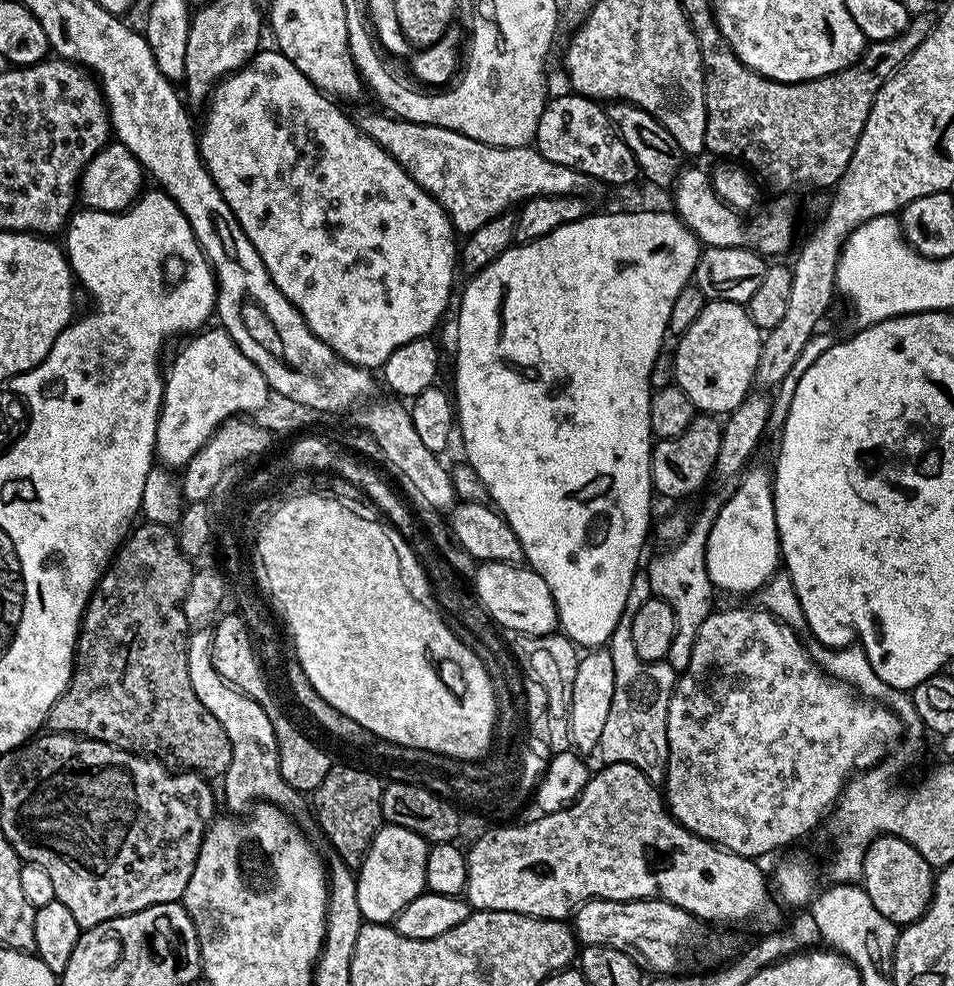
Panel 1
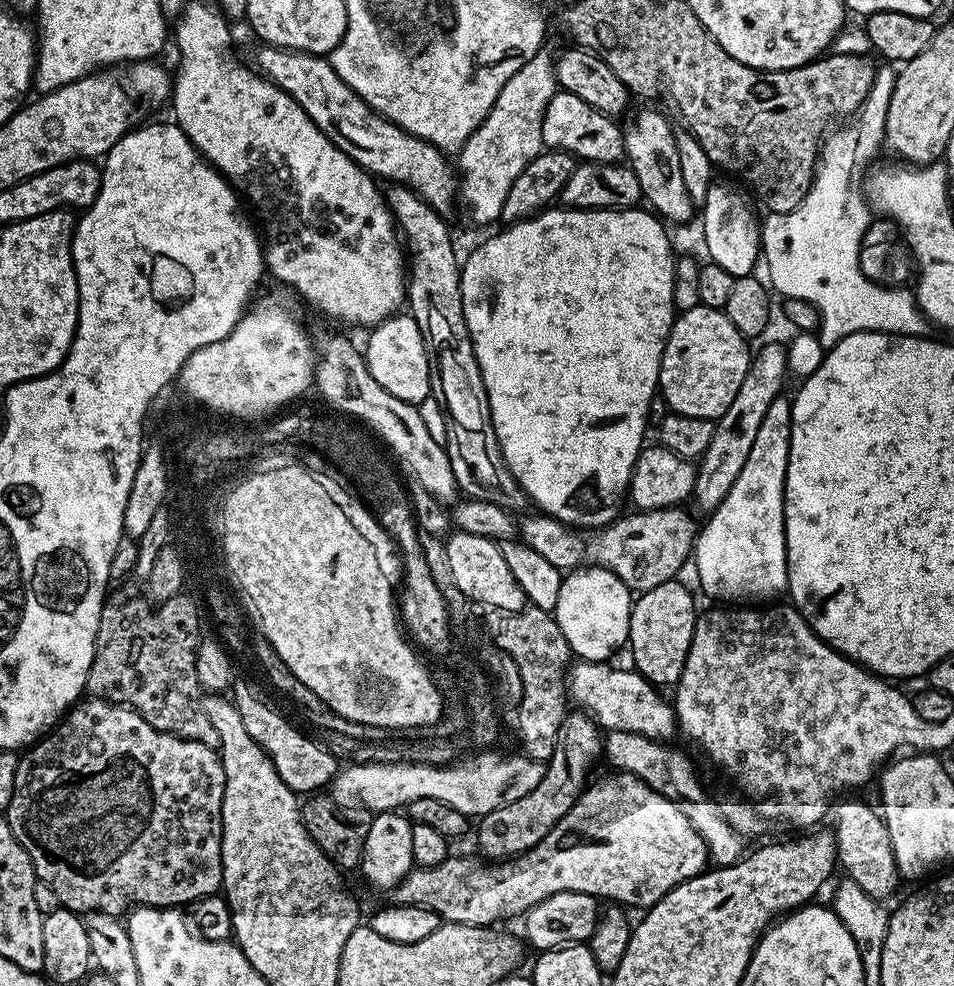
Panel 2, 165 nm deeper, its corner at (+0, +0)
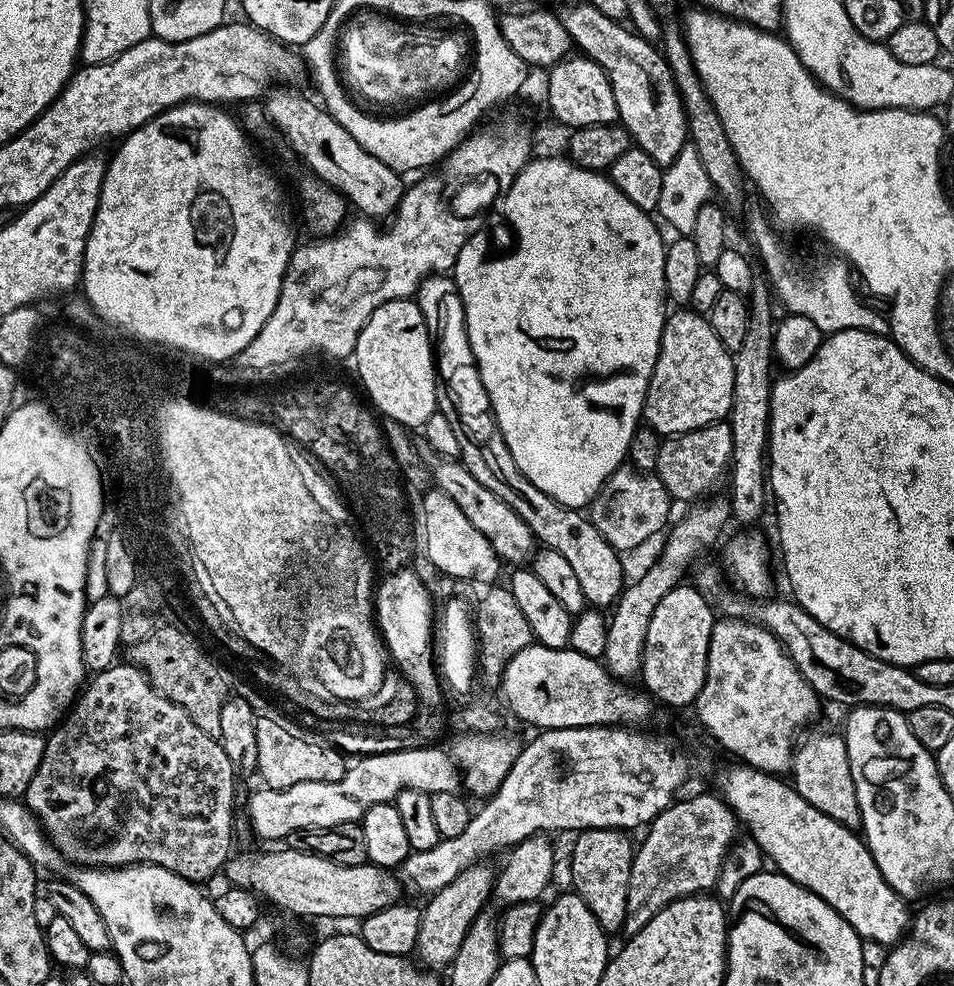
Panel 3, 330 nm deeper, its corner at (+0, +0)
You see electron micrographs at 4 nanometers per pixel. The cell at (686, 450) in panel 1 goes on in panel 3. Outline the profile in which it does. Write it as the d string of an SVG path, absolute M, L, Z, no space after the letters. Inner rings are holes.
M622 466L610 474L608 481L601 486L600 493L592 499L590 519L598 534L602 534L612 548L627 554L642 547L651 536L659 537L669 527L668 515L672 507L673 498L659 476L651 472L638 472L631 466Z

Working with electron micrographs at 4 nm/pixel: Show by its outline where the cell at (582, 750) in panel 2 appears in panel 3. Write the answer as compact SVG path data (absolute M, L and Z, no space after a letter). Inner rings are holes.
M487 863L471 864L466 870L454 878L442 890L431 893L427 897L428 905L423 905L420 914L420 929L415 955L420 956L419 963L432 970L447 969L458 954L458 946L462 946L462 938L466 938L466 930L476 921L477 916L485 911L484 904L494 892L494 872L487 868Z

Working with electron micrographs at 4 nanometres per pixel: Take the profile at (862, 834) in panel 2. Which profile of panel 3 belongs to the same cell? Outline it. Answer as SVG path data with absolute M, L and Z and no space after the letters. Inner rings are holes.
M839 731L811 732L799 741L796 751L792 753L791 783L799 796L810 802L810 806L822 810L822 814L834 818L834 822L853 830L859 829L861 815L857 788L850 772L850 759L847 758L847 742Z

